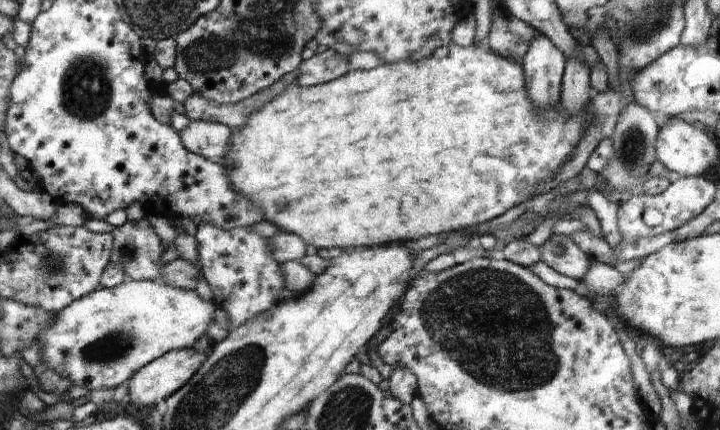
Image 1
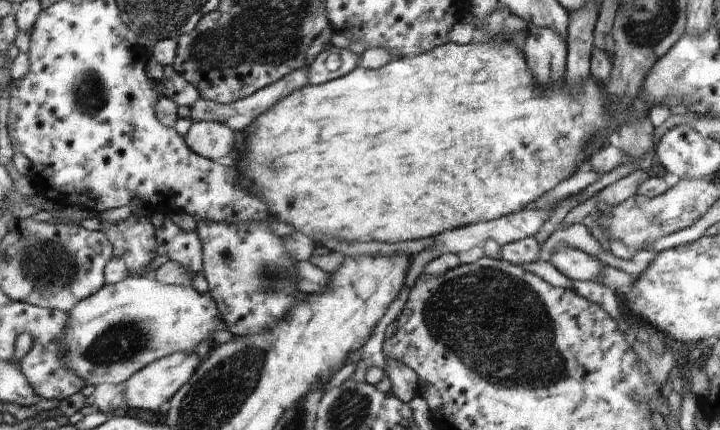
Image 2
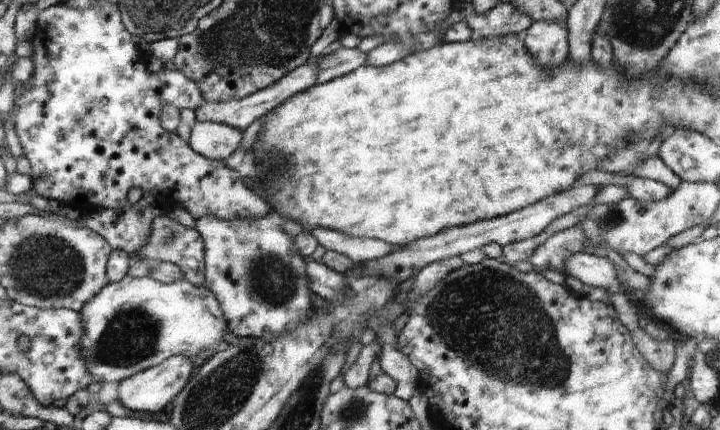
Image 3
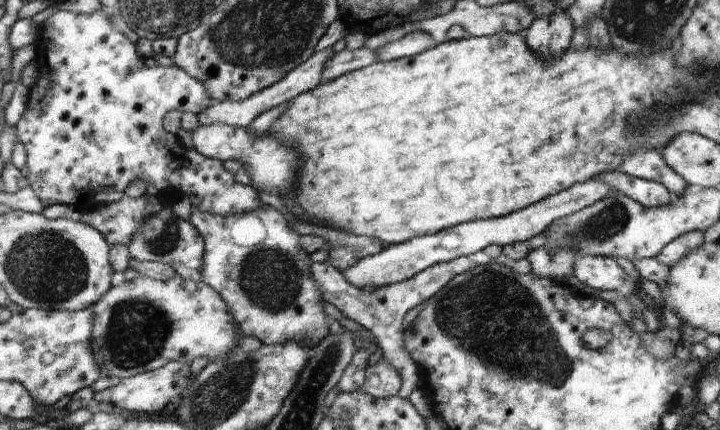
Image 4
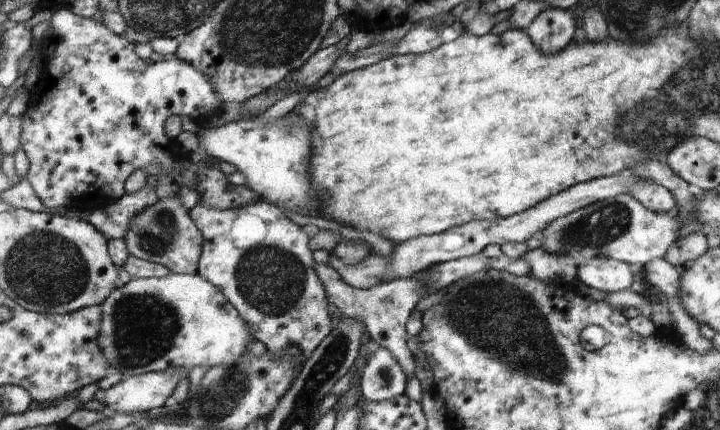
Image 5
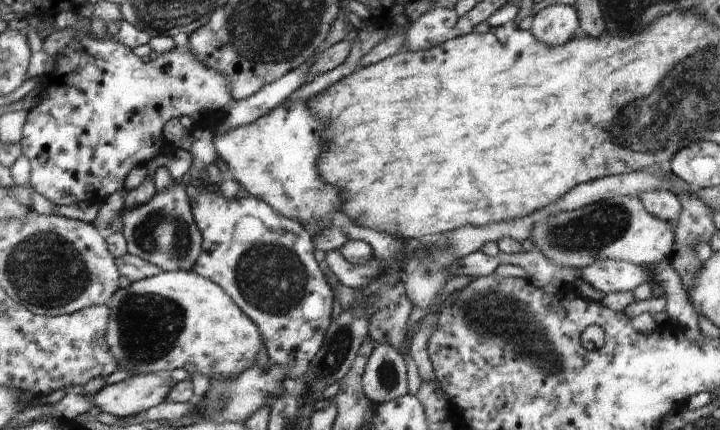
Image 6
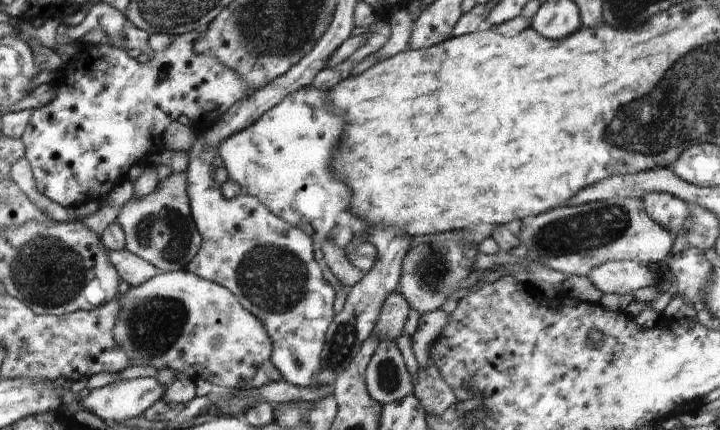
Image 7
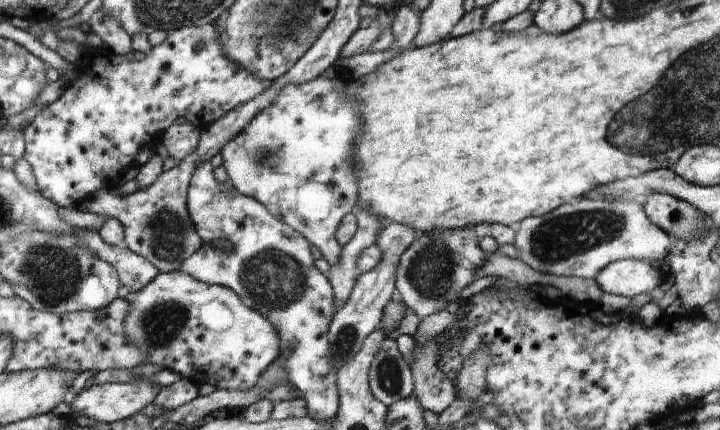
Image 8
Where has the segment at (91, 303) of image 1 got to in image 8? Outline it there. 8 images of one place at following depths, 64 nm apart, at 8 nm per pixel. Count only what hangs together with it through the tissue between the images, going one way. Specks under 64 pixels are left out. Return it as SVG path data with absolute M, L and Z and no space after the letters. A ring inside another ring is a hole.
M173 271L159 273L153 282L138 293L130 291L125 300L131 307L129 318L125 321L125 334L129 342L138 346L147 356L145 362L166 366L166 369L190 379L198 388L210 384L216 389L251 390L260 374L279 356L281 339L277 328L265 315L245 306L228 288L208 285L185 273Z

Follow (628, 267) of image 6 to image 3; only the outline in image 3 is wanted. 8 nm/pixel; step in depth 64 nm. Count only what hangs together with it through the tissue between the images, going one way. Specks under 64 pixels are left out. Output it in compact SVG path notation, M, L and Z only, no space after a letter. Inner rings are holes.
M579 251L566 256L564 260L566 276L572 276L588 286L599 286L615 290L619 286L616 264L607 257L594 256Z

